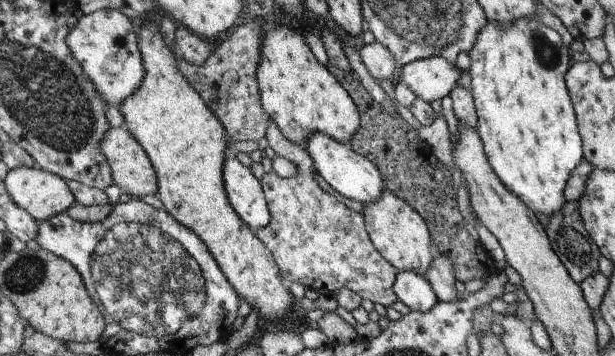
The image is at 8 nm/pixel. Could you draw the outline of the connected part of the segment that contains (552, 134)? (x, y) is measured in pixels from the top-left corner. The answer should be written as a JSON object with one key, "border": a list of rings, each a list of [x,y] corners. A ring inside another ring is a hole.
{"border":[[[517,19],[509,25],[497,25],[497,23],[489,23],[486,21],[485,27],[481,27],[481,31],[477,31],[475,43],[469,49],[469,79],[471,79],[470,94],[474,102],[476,114],[476,133],[482,143],[483,153],[488,159],[489,166],[493,169],[493,173],[497,175],[497,179],[503,183],[503,187],[507,191],[511,191],[521,203],[525,203],[525,207],[529,207],[529,211],[533,211],[533,215],[543,213],[547,217],[553,217],[553,213],[557,213],[559,209],[563,209],[565,199],[563,199],[563,191],[567,185],[572,171],[582,161],[582,145],[580,136],[578,135],[577,125],[575,121],[574,111],[571,101],[568,97],[568,92],[564,83],[565,71],[569,69],[569,57],[571,56],[569,49],[563,46],[560,36],[550,29],[545,27],[538,19]]]}

